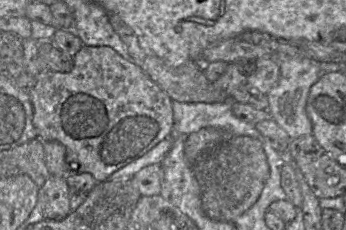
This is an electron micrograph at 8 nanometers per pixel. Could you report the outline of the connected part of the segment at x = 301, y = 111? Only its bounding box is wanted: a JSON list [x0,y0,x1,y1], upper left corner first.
[266,55,322,140]

